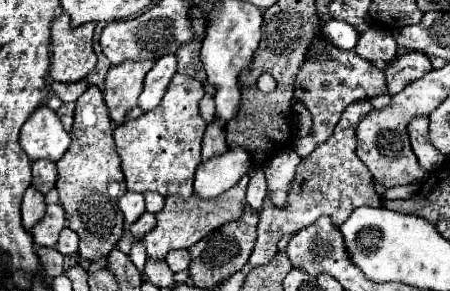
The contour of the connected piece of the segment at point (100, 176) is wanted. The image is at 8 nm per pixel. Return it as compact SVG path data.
M88 87L76 101L74 127L70 131L72 143L68 153L64 153L64 157L56 163L56 189L60 195L60 205L66 209L68 227L80 237L78 255L90 263L108 257L108 253L124 235L124 217L118 207L118 199L126 193L126 185L110 125L112 123L100 89Z

